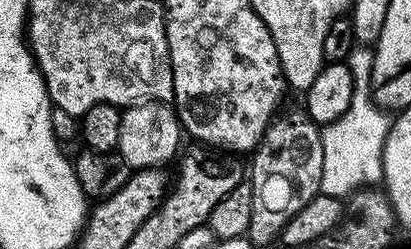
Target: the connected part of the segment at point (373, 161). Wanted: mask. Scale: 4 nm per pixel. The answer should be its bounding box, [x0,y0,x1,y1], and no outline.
[319,46,393,198]

